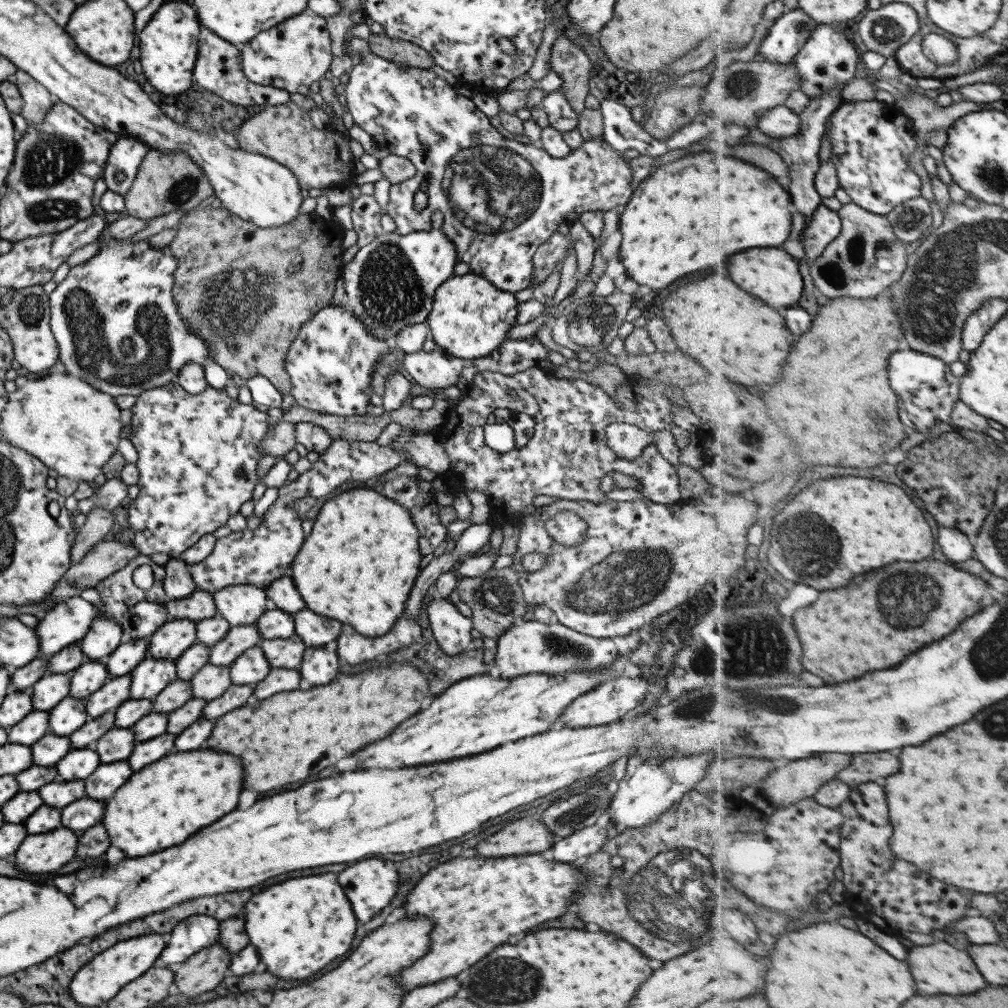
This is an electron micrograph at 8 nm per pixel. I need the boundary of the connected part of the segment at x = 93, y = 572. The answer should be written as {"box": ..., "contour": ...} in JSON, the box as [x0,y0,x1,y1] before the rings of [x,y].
{"box":[48,540,137,604],"contour":[[[117,540],[96,542],[83,557],[65,571],[48,594],[53,604],[79,596],[81,590],[94,588],[103,578],[117,572],[137,556],[132,542]]]}

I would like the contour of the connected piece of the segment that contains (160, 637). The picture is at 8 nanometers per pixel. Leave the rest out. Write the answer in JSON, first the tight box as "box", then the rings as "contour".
{"box":[146,620,196,660],"contour":[[[168,620],[151,634],[146,657],[158,660],[173,660],[196,642],[193,622]]]}

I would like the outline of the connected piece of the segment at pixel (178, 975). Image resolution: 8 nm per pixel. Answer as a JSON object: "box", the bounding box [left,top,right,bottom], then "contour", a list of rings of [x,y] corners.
{"box":[173,942,232,998],"contour":[[[217,942],[191,954],[173,969],[173,984],[177,987],[177,992],[187,998],[195,998],[202,992],[213,990],[227,975],[231,956],[232,954]]]}

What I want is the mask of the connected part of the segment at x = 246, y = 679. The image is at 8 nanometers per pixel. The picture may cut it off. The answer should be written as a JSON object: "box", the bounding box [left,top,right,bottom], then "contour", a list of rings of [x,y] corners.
{"box":[229,646,270,685],"contour":[[[259,646],[247,648],[229,666],[230,685],[249,685],[260,682],[270,666]]]}

